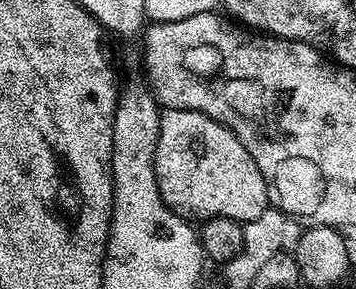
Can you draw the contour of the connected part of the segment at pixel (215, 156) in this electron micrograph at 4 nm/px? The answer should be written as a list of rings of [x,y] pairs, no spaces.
[[[184,105],[172,107],[169,111],[168,108],[161,110],[160,132],[156,146],[156,176],[162,201],[166,201],[168,208],[179,215],[198,219],[196,221],[223,215],[243,225],[258,217],[258,213],[270,206],[269,185],[262,177],[258,165],[254,165],[254,157],[246,153],[242,141],[238,141],[238,137],[229,127],[223,127],[201,111],[189,111]]]

